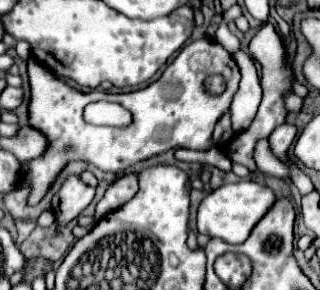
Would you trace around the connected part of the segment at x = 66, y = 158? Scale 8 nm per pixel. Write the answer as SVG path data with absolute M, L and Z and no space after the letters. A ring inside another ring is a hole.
M200 38L190 42L180 50L174 62L162 72L162 76L150 86L130 92L130 94L108 94L104 90L80 92L58 78L50 68L38 62L34 56L28 58L30 74L30 126L44 132L48 138L48 150L42 158L30 162L26 180L32 186L28 198L30 204L38 204L48 192L50 184L70 160L86 160L100 170L122 172L128 166L146 160L150 156L162 154L170 148L190 148L190 150L210 150L218 146L212 138L216 122L228 112L232 98L238 90L240 70L234 58L216 42ZM210 76L222 76L226 90L222 94L212 94L204 88L204 80ZM96 100L108 100L122 104L132 112L134 122L128 128L108 128L108 126L88 126L82 118L84 106Z

